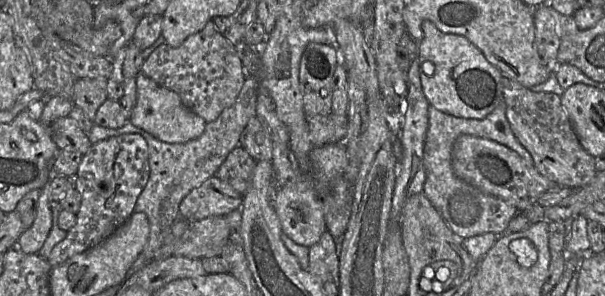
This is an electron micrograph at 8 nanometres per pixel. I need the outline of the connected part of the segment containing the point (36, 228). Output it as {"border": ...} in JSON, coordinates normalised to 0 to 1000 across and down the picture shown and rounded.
{"border":[[[81,615],[66,639],[64,689],[55,757],[35,791],[26,838],[43,858],[61,858],[86,767]]]}

